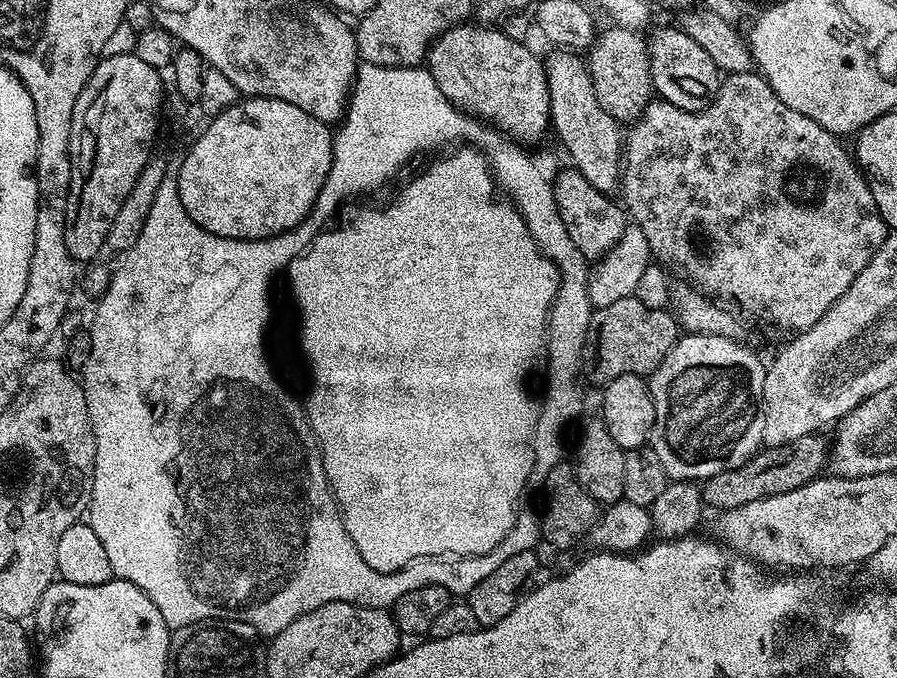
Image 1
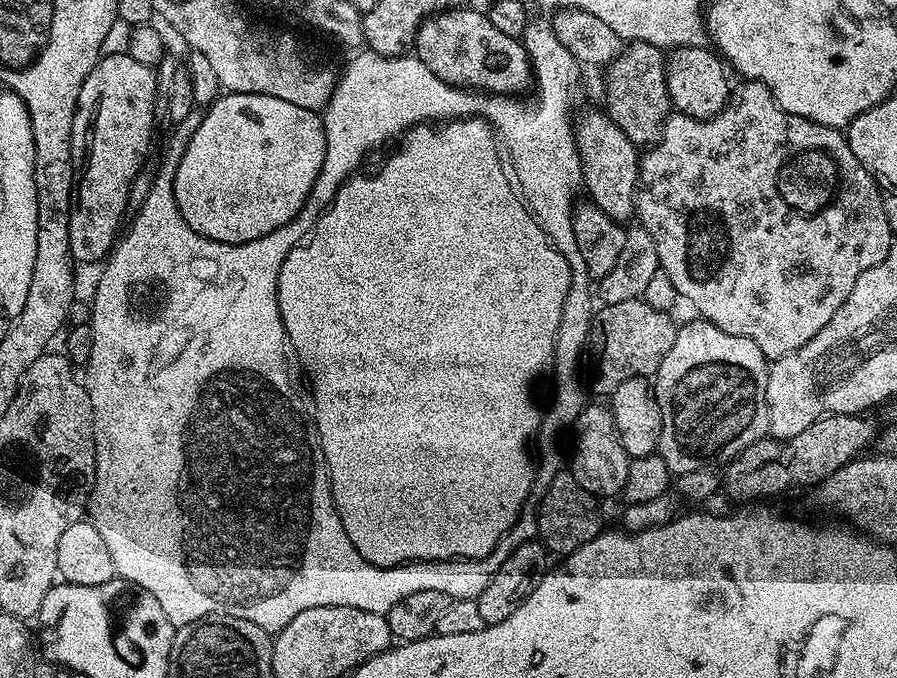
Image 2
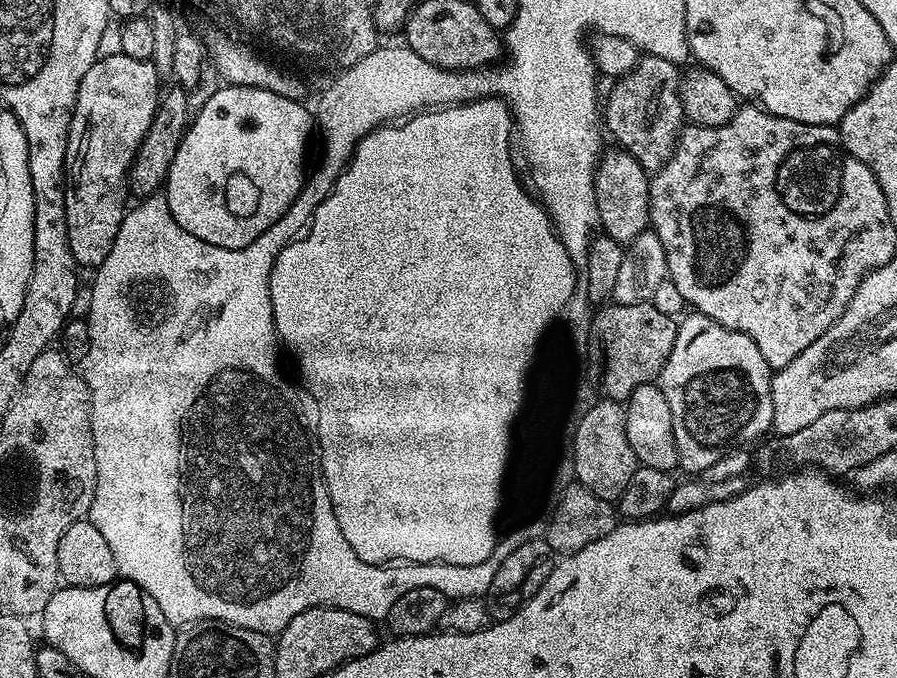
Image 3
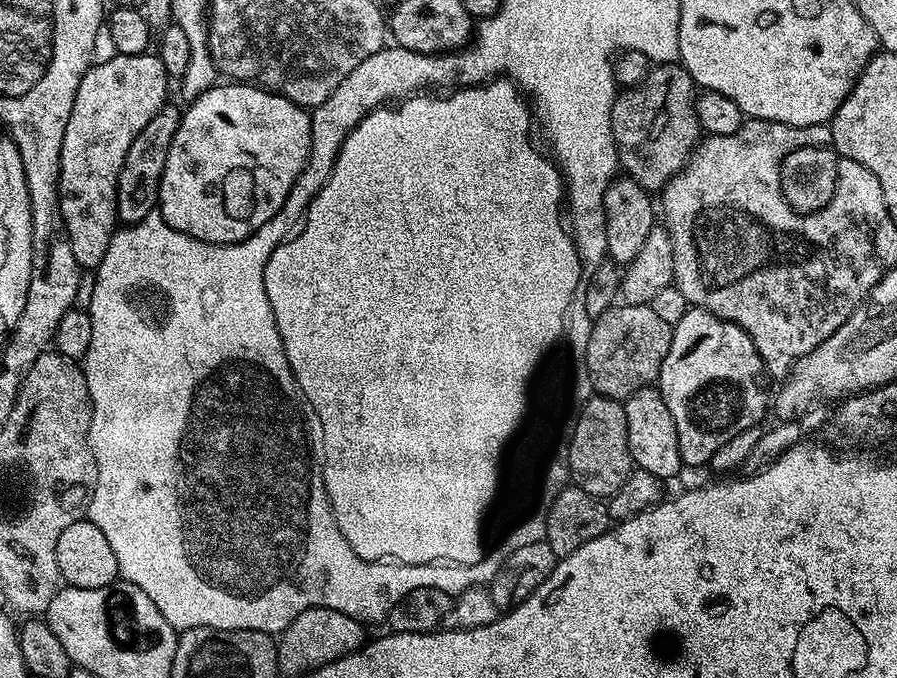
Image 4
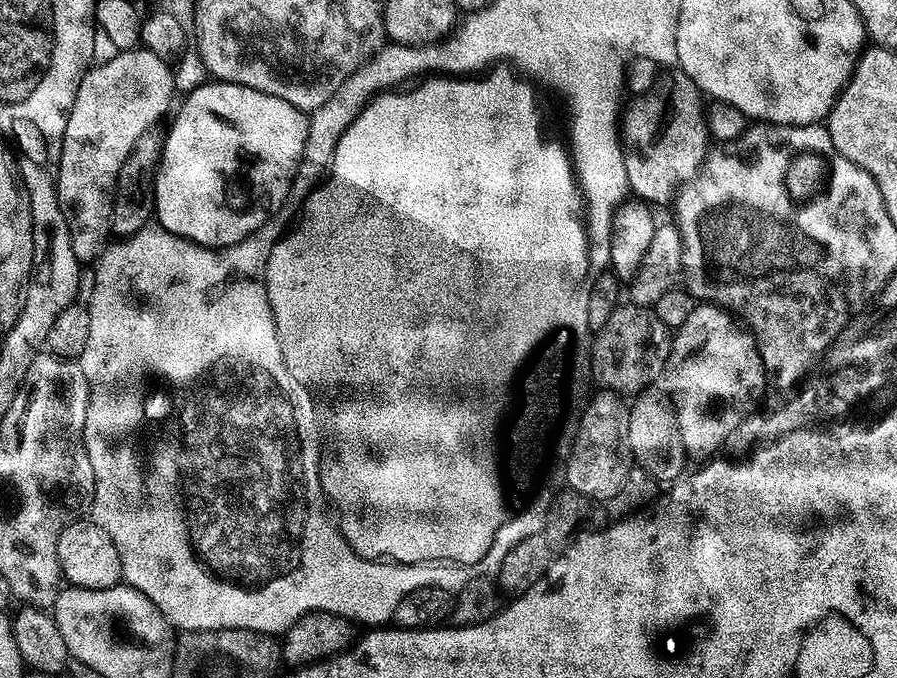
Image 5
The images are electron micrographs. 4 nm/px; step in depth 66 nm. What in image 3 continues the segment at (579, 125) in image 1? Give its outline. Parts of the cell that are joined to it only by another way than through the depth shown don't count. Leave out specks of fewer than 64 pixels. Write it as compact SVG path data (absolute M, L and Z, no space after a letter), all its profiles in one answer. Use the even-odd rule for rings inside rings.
M621 148L608 149L601 155L595 172L595 205L601 231L621 246L632 242L648 227L649 173L647 169Z

